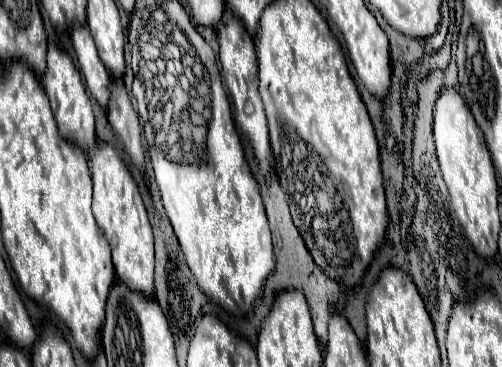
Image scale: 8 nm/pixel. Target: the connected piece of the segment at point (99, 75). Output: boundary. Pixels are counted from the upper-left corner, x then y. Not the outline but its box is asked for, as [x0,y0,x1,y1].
[72,25,110,109]

